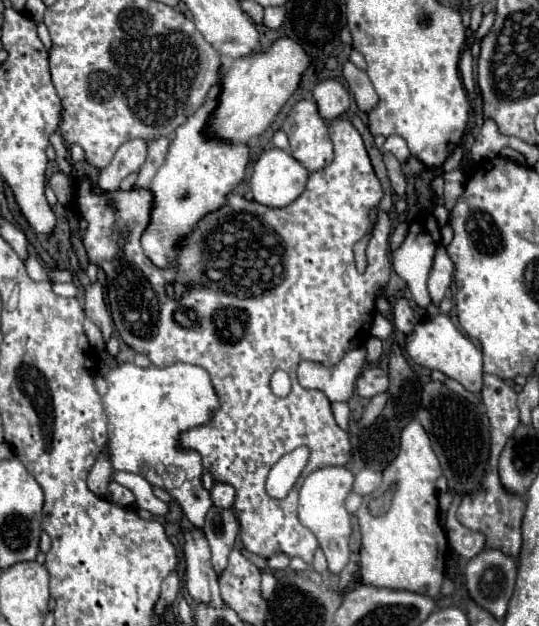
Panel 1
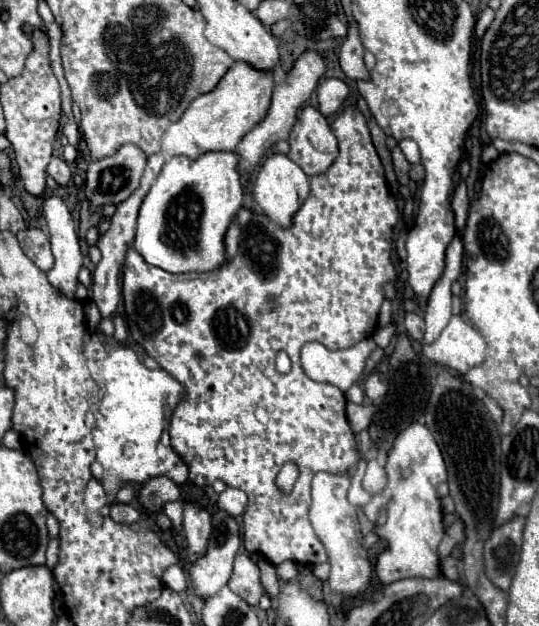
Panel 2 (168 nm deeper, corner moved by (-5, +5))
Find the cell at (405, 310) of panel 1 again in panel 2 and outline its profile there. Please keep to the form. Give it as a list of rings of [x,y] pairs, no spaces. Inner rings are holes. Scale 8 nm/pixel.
[[[407,314],[405,316],[405,328],[407,328],[407,332],[413,340],[421,340],[423,334],[425,334],[425,322],[417,314]]]

